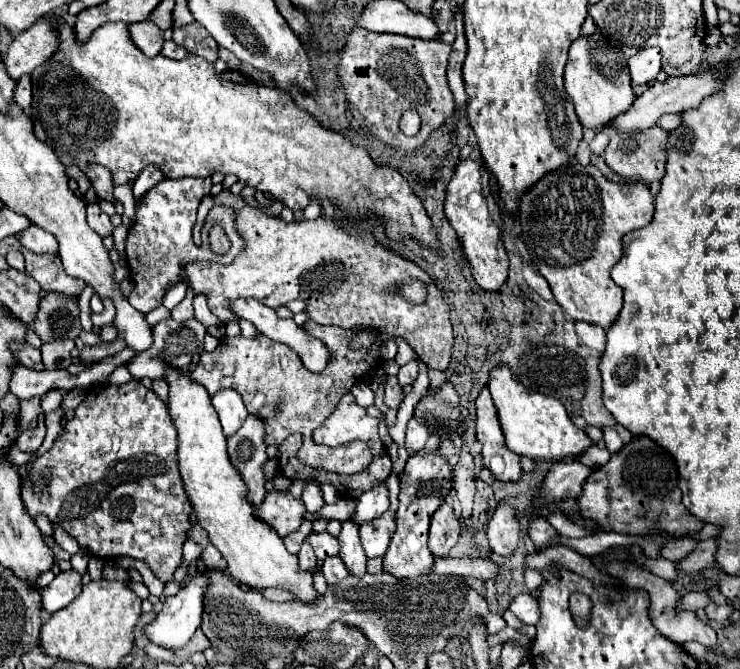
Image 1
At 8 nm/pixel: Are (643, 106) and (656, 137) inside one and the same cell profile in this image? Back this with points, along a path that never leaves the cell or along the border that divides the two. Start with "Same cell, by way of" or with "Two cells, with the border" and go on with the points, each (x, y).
Two cells, with the border (612, 131), (636, 133), (645, 130), (646, 128), (654, 127), (656, 125)

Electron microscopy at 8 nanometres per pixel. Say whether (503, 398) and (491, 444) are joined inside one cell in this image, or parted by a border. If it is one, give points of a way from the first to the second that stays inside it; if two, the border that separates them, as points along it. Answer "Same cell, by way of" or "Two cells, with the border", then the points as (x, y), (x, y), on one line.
Two cells, with the border (487, 386), (497, 410), (497, 417), (501, 431), (505, 436), (506, 446), (508, 446), (509, 451), (521, 457)

